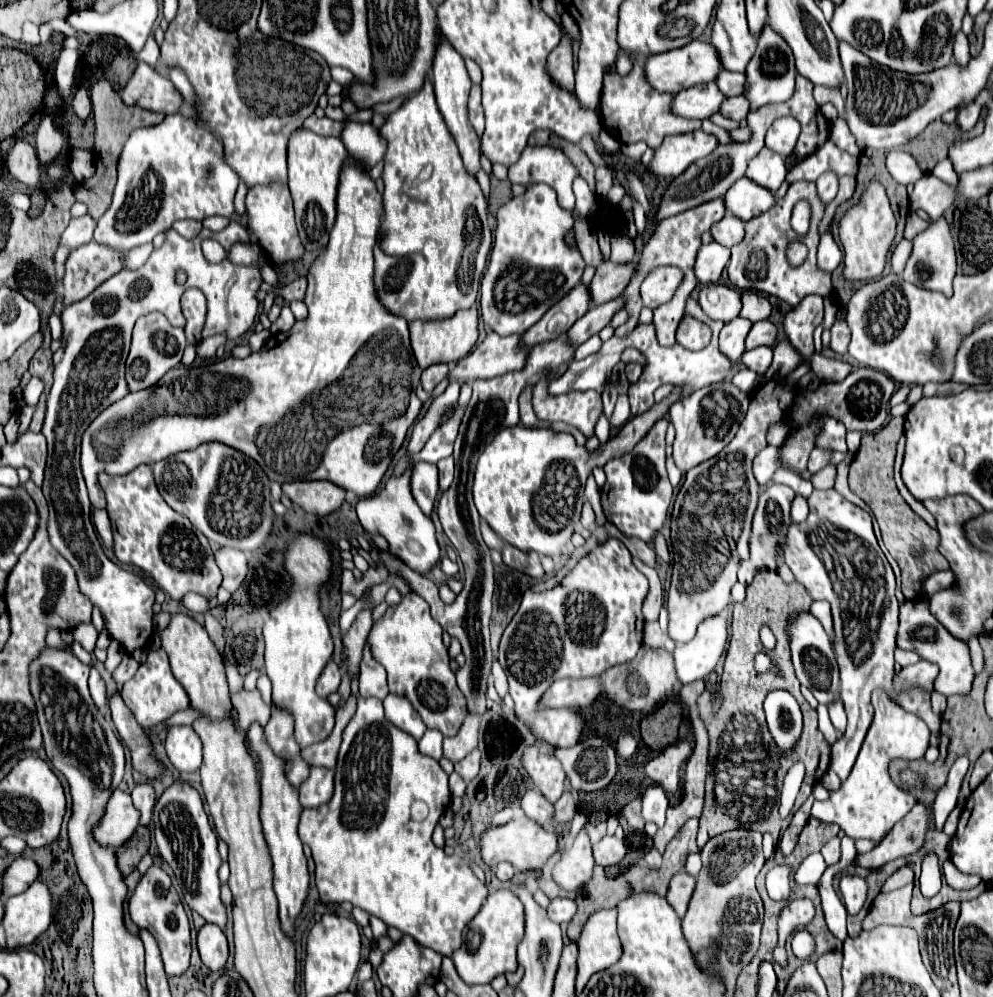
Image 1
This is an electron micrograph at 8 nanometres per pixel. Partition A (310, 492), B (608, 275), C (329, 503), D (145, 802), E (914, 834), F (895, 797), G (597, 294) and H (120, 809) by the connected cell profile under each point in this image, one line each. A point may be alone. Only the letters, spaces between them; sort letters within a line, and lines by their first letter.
A C
B G
D
E
F
H

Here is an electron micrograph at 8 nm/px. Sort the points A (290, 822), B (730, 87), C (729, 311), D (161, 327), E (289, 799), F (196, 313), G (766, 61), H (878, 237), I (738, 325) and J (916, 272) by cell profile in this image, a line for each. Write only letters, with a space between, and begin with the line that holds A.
A E
B
C
D
F
G
H
I
J

